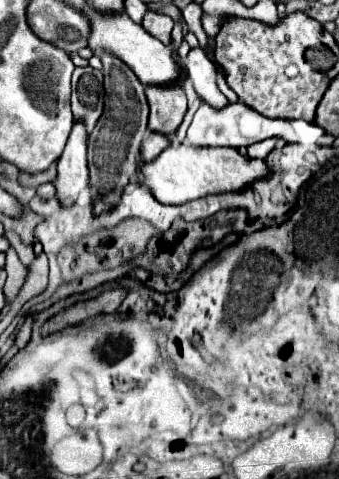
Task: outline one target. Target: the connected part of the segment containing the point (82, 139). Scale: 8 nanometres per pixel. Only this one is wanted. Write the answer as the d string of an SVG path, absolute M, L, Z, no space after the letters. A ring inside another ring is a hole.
M80 123L72 127L66 147L58 159L58 175L54 181L60 205L72 205L78 193L88 185L86 167L86 131Z

